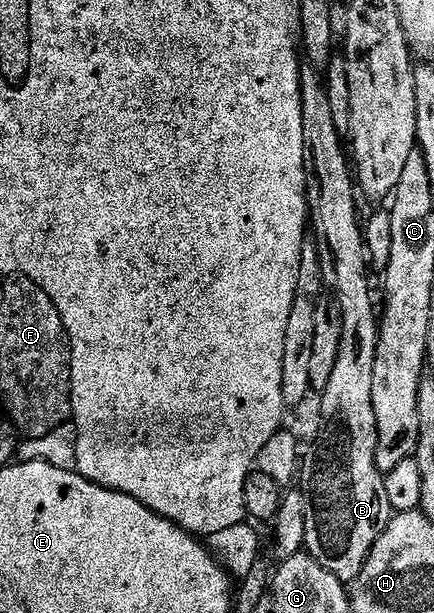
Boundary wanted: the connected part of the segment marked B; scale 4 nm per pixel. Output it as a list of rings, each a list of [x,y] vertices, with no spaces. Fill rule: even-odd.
[[[305,68],[301,71],[301,103],[303,104],[303,138],[305,140],[305,156],[307,159],[307,197],[309,199],[309,208],[311,211],[311,228],[317,232],[317,239],[315,245],[320,254],[321,260],[321,277],[327,283],[332,293],[337,299],[339,308],[343,308],[343,340],[339,344],[339,360],[335,360],[335,372],[331,372],[331,380],[327,384],[327,388],[320,395],[321,400],[321,414],[322,414],[322,428],[321,437],[319,441],[319,449],[321,448],[321,459],[313,466],[313,475],[309,478],[309,490],[307,489],[308,506],[306,508],[306,538],[304,549],[315,560],[319,560],[319,564],[323,564],[323,568],[327,568],[327,572],[331,572],[336,576],[340,582],[352,584],[359,576],[359,572],[363,568],[363,564],[367,560],[367,556],[371,552],[371,548],[375,544],[375,540],[379,540],[379,536],[387,528],[387,524],[391,521],[394,511],[391,508],[391,500],[387,500],[387,484],[385,483],[385,474],[377,466],[377,425],[375,424],[375,404],[371,400],[371,384],[373,383],[373,373],[375,372],[375,360],[377,359],[377,339],[379,337],[379,306],[373,303],[373,290],[369,287],[369,266],[371,270],[371,259],[369,256],[369,248],[365,244],[365,232],[363,229],[362,215],[357,215],[357,198],[359,199],[359,190],[355,185],[355,174],[351,169],[351,158],[347,153],[347,146],[343,143],[343,135],[335,128],[335,116],[331,116],[331,100],[327,100],[327,92],[325,91],[325,82],[322,75],[312,68]]]

